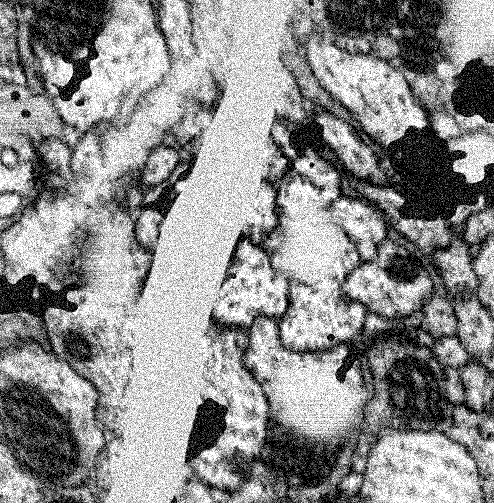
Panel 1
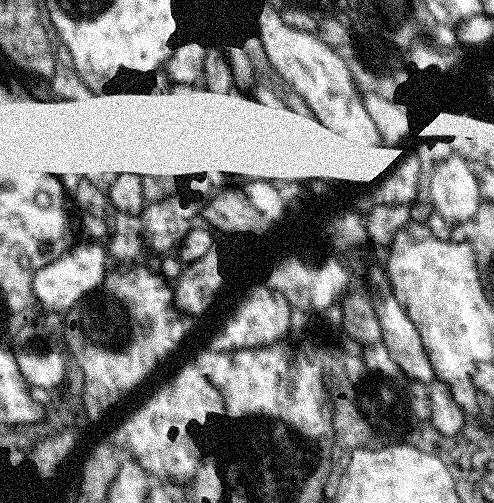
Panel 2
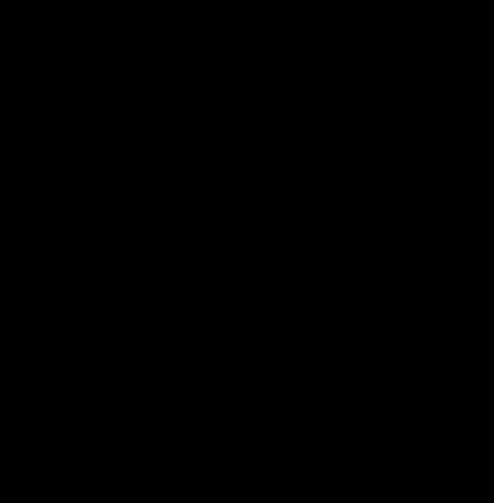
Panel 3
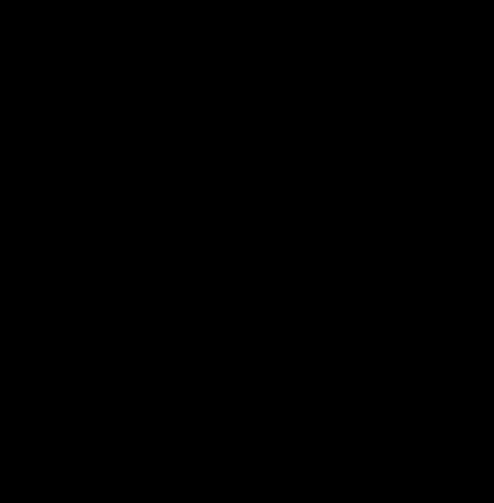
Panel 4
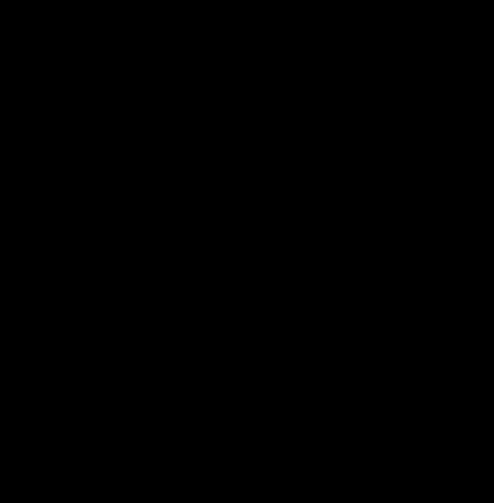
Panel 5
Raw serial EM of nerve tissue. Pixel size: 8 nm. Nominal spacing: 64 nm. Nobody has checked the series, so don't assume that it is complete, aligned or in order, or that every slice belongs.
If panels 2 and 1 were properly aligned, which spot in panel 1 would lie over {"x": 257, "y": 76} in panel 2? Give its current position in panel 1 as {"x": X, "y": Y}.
{"x": 297, "y": 92}

